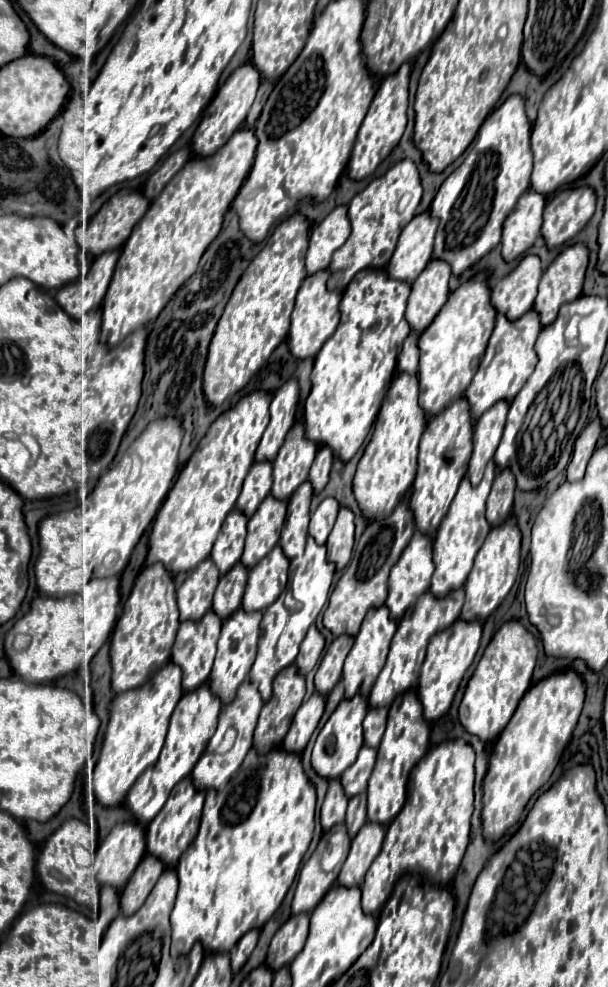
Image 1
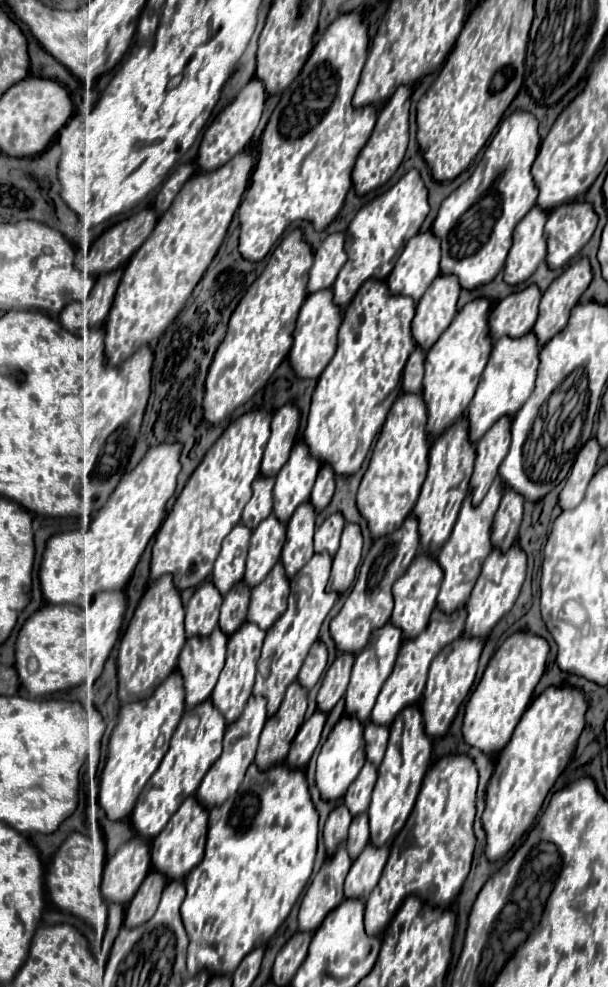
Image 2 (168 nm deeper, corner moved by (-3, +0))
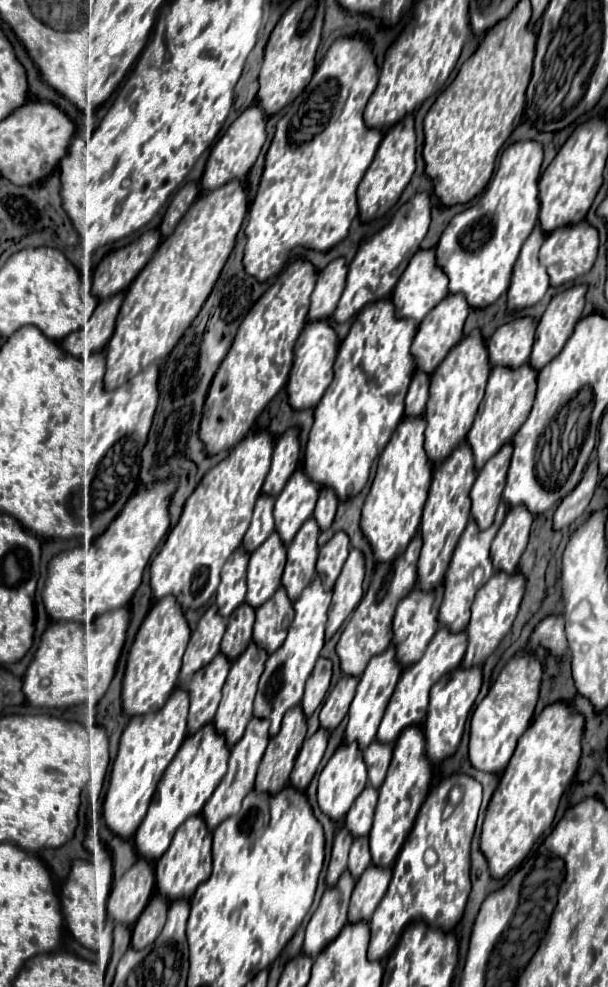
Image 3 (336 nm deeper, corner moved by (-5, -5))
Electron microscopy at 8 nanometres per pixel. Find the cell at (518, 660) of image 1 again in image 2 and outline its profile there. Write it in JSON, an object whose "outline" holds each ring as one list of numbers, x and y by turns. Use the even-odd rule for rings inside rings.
{"outline":[[517,632,499,646,479,686,475,688,475,692,471,694,465,706,463,738,469,746,475,746,485,754,497,754,507,746,545,670,547,654,549,654,549,644,541,636,535,636,531,632]]}

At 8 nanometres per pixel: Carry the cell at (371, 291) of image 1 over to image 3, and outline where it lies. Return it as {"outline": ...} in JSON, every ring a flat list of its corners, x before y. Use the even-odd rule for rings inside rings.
{"outline":[[379,299,359,311,349,335,339,345,333,383,315,407,315,423,311,427,309,441,305,447,303,469,315,483,333,487,341,501,355,497,365,487,373,459,379,457,397,423,403,419,403,399,415,371,415,357,409,351,415,331,417,323,413,319,399,319,395,315,393,303,389,299]]}

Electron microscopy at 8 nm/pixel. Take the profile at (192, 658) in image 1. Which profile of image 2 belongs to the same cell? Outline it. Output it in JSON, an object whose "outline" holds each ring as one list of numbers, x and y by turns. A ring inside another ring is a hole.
{"outline":[[215,628,211,638,191,638,179,654,179,672,185,680,187,710,211,698,225,664,227,636]]}

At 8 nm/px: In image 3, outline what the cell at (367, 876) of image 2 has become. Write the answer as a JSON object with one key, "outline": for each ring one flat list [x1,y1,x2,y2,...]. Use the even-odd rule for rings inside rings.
{"outline":[[369,865,369,871,365,871,365,875,361,875,361,879,357,879,355,883,349,905,349,923,371,919,377,903,387,891,389,879,391,879,389,867]]}

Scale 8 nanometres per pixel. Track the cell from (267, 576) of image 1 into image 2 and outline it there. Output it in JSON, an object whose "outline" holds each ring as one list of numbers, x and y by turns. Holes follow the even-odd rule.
{"outline":[[277,562,269,576,251,590,251,604,247,620,257,624,261,630,269,630,279,616,287,610,289,580,285,576,283,564]]}

